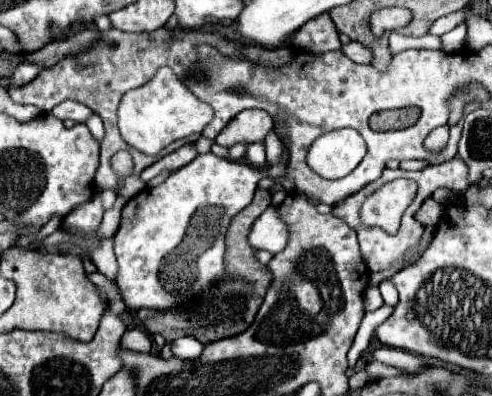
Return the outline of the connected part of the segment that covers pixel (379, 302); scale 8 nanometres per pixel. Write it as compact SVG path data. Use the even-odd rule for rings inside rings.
M368 287L364 294L364 300L366 312L375 311L384 304L378 287Z

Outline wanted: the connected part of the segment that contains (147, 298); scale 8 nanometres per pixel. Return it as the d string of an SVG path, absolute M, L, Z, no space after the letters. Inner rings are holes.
M207 152L207 154L199 154L193 162L173 172L163 184L155 188L145 188L125 204L121 212L121 224L113 240L115 240L115 256L119 264L115 284L123 292L123 300L127 308L141 306L141 308L169 310L179 302L179 294L183 296L187 292L199 292L201 286L215 282L223 274L225 234L229 222L253 200L259 180L265 178L263 170L265 168L255 168L245 162L223 160L213 152Z

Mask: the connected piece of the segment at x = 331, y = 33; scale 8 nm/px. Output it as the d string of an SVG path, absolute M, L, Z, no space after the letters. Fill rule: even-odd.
M321 14L309 20L301 30L297 30L297 34L293 34L291 42L295 48L303 52L317 52L317 54L341 48L337 28L333 26L329 14Z

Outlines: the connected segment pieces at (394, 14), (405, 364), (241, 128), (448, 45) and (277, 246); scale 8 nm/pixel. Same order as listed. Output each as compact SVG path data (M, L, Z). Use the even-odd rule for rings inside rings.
M399 6L381 8L369 18L369 26L375 36L381 36L385 32L391 32L391 28L407 26L411 22L411 18L413 18L413 14L405 8L399 8Z
M381 346L377 350L373 350L373 360L377 362L383 362L383 364L391 364L395 368L401 368L401 370L419 370L419 368L427 368L427 364L423 362L421 356L415 356L415 354L409 354L409 352L403 352L403 350L397 350L397 348L387 348L387 346Z
M243 110L233 118L227 128L215 138L221 146L233 146L239 142L263 142L273 130L273 118L263 110Z
M465 22L459 24L455 29L445 33L441 37L442 49L445 52L459 52L464 47L464 40L467 35L467 25Z
M269 206L251 226L247 234L249 246L257 250L267 250L271 254L277 254L285 248L287 242L287 224L279 218L279 212L275 206Z

